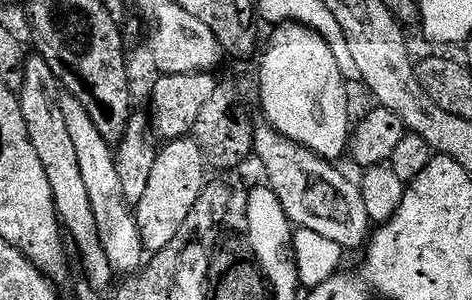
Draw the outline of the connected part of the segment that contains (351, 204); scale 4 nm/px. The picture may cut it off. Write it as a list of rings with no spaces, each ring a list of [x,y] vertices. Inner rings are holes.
[[[257,123],[253,127],[253,157],[261,160],[265,168],[265,177],[268,188],[275,191],[279,203],[283,203],[283,211],[287,211],[287,219],[297,229],[316,231],[326,239],[339,243],[343,251],[349,249],[360,250],[368,242],[371,236],[371,222],[367,215],[367,206],[363,203],[361,186],[356,180],[353,181],[345,173],[340,173],[334,162],[325,160],[315,151],[287,139],[279,131],[275,131],[268,123]]]

